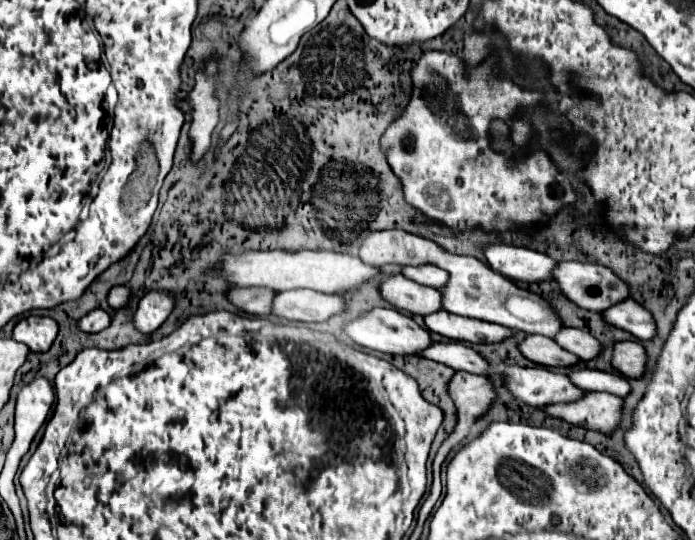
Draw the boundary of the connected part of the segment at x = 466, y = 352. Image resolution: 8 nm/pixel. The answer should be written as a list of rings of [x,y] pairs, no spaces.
[[[434,342],[420,352],[422,358],[446,364],[454,370],[466,370],[472,374],[484,374],[488,370],[486,360],[472,348],[460,342]]]

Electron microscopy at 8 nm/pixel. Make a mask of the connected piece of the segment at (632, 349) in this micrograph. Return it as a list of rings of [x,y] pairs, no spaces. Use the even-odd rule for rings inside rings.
[[[616,342],[612,346],[612,368],[624,376],[638,378],[644,372],[646,354],[638,342]]]

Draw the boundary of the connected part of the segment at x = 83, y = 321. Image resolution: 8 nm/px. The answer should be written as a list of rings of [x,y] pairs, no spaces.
[[[92,310],[84,318],[80,318],[76,326],[82,332],[100,332],[102,328],[106,328],[106,324],[110,324],[110,316],[104,310]]]

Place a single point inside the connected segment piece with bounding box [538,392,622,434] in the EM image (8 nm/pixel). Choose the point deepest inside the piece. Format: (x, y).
(596, 410)

